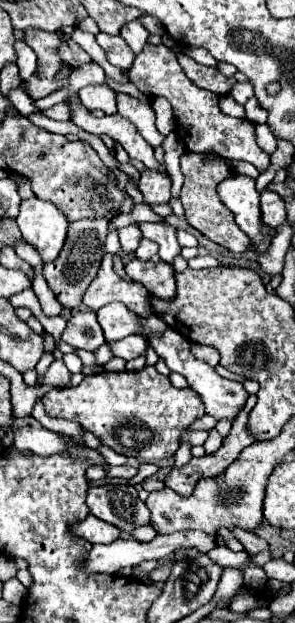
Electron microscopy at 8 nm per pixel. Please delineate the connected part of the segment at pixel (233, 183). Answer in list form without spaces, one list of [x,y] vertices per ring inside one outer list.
[[[231,174],[225,180],[221,180],[221,186],[217,186],[221,202],[235,214],[235,222],[239,228],[255,242],[259,244],[259,252],[265,252],[271,234],[261,224],[261,210],[259,210],[259,192],[255,190],[255,180],[241,174]]]

